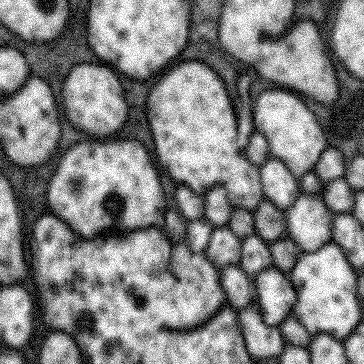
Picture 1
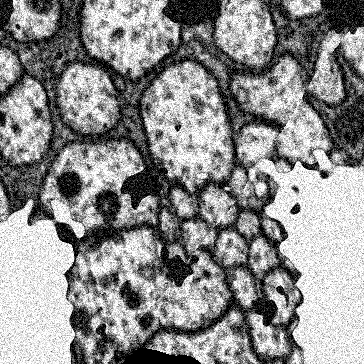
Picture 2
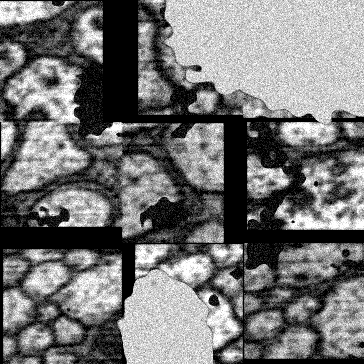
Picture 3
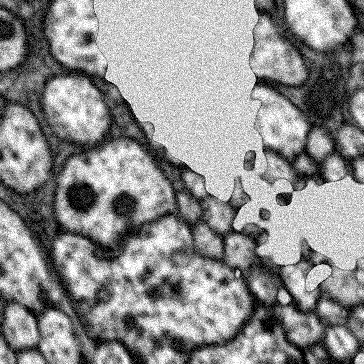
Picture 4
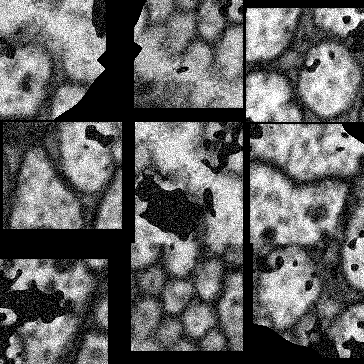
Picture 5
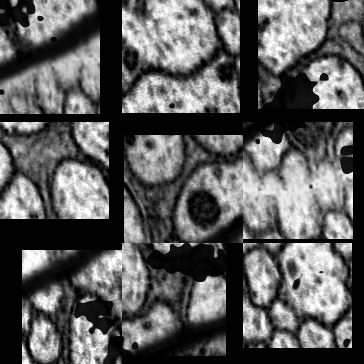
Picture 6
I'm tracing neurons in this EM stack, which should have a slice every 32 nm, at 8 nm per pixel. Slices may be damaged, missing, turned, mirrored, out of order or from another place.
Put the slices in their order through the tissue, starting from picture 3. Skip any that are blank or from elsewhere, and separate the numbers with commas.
3, 5, 1, 2, 4, 6

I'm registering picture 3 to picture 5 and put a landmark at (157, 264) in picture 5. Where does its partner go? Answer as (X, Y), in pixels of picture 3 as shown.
(213, 285)

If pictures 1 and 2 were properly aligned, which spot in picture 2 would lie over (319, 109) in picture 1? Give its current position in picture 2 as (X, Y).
(326, 110)

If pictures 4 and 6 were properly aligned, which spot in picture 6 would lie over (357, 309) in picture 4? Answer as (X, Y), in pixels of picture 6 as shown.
(310, 322)

